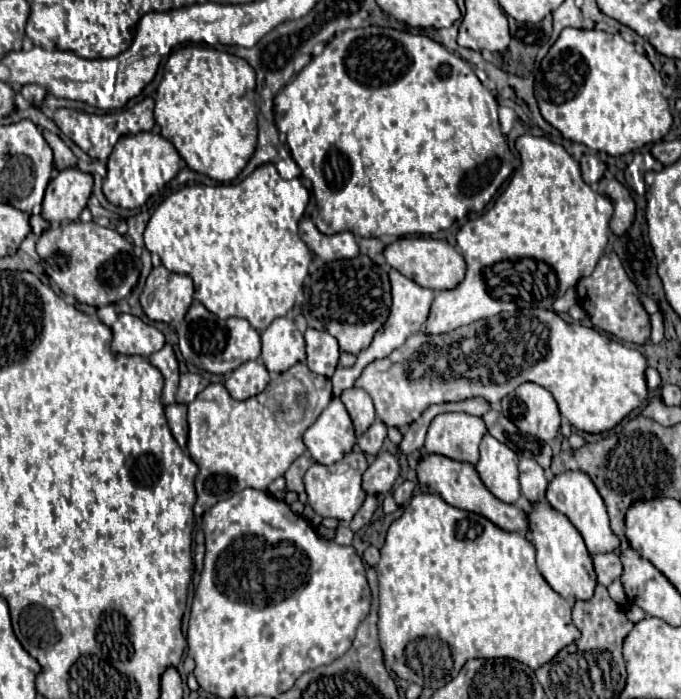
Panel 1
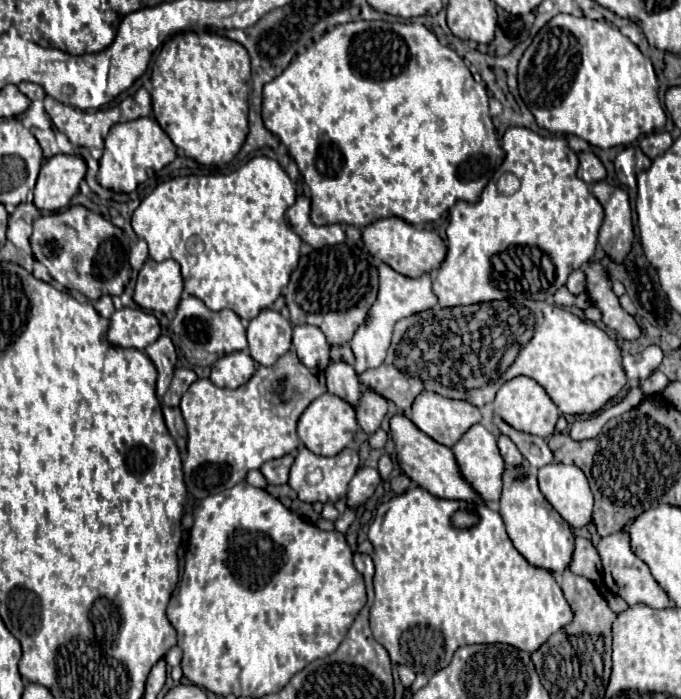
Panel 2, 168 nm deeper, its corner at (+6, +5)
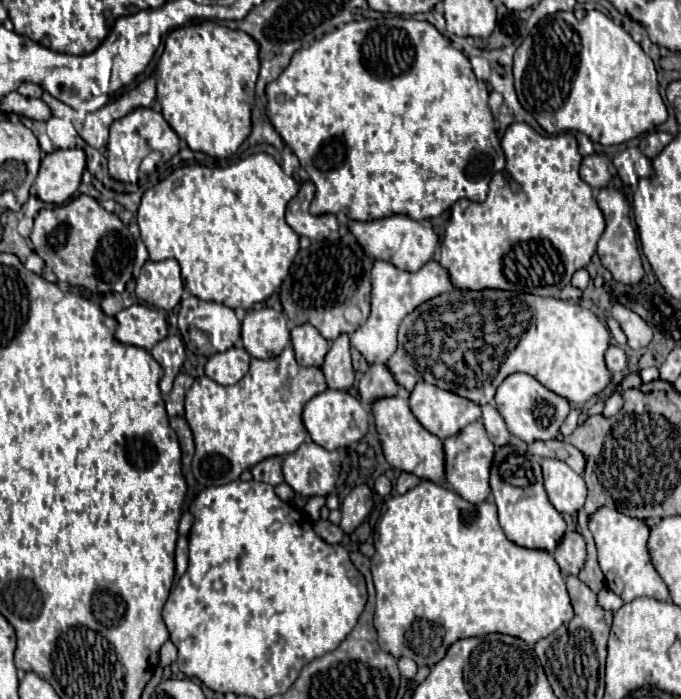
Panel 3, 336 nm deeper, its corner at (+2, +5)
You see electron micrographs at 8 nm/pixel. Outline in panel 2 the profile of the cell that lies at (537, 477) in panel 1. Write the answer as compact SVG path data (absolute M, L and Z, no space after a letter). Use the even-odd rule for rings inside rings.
M504 434L498 436L498 450L500 450L500 454L502 454L502 458L504 458L506 464L520 464L520 462L522 462L520 450L518 450L516 444L514 444L508 436L504 436Z

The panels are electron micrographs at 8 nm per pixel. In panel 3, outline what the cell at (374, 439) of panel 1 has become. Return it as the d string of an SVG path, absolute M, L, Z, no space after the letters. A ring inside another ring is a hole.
M374 364L360 380L358 390L362 402L372 406L380 398L394 398L398 394L398 384L384 364Z

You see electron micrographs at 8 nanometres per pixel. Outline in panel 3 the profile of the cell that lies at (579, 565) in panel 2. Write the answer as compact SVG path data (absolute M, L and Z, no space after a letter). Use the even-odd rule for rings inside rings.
M568 530L564 540L554 552L554 558L562 570L564 576L568 574L578 574L586 562L586 542L576 530Z

